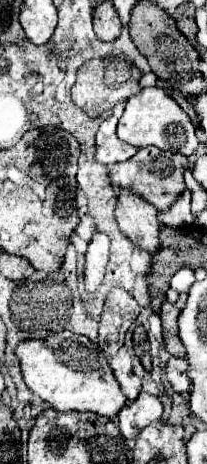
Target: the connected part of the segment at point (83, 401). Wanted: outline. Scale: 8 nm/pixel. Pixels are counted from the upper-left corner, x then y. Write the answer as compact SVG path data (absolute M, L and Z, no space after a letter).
M62 330L50 334L44 340L22 340L16 346L16 356L20 360L20 370L26 386L56 410L88 410L112 418L126 404L126 398L108 366L108 360L104 358L104 364L100 362L100 348L90 344L86 336Z

